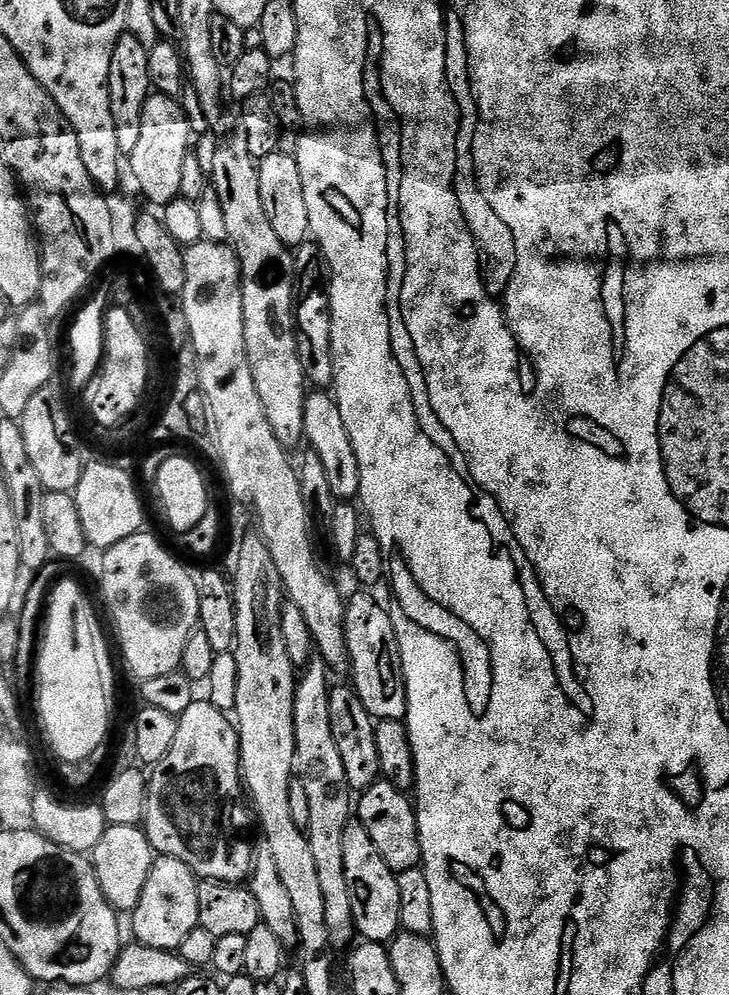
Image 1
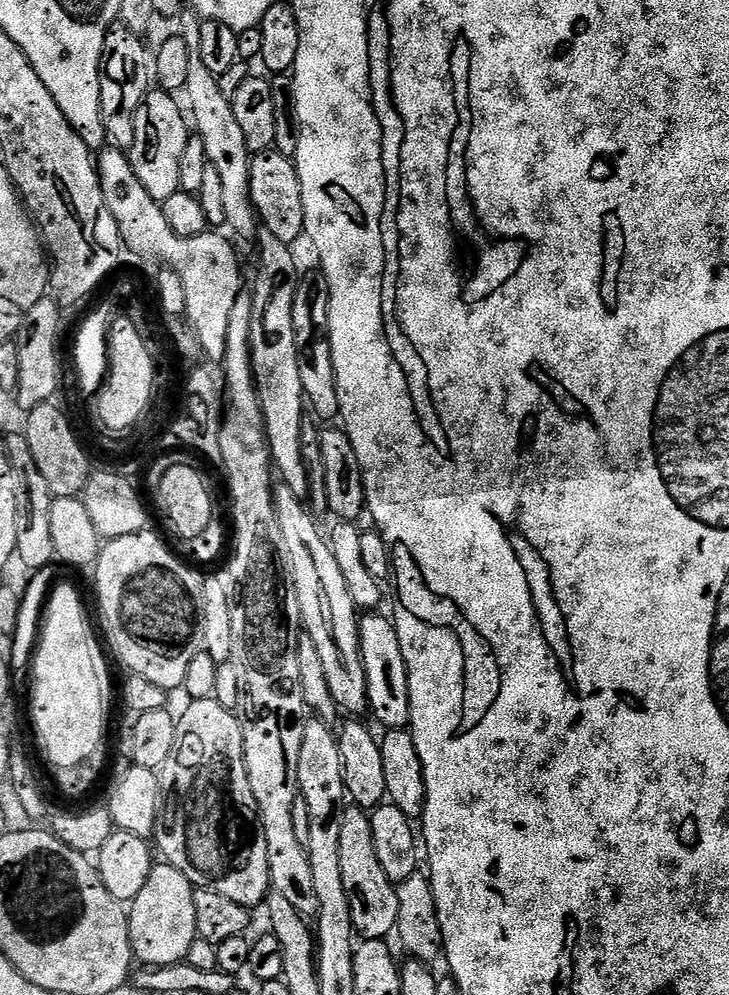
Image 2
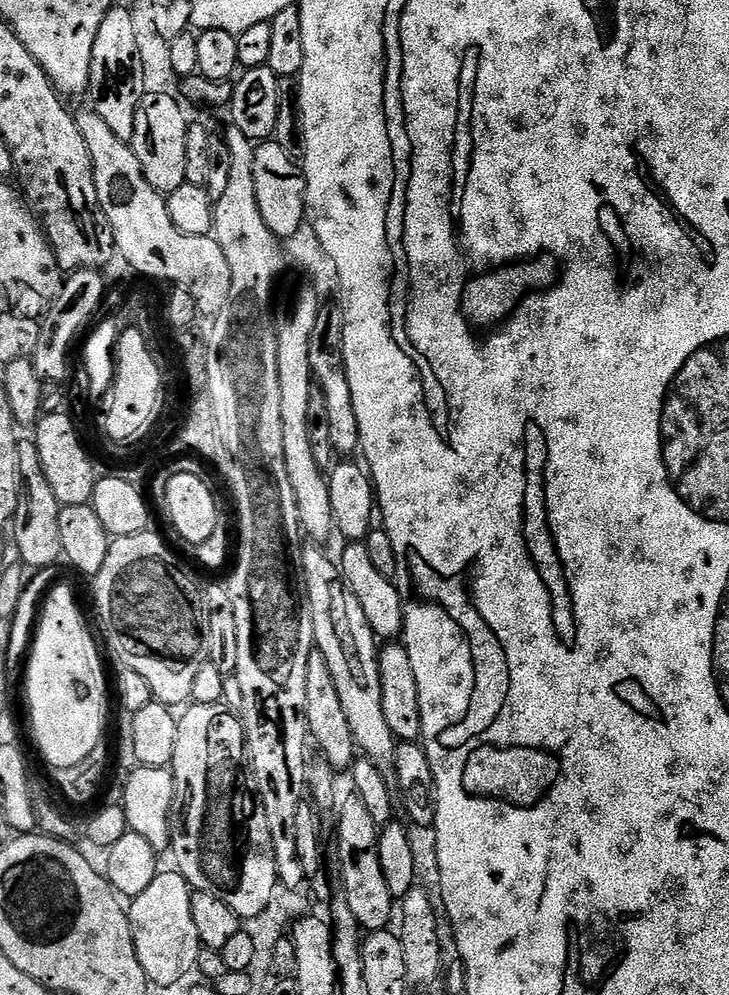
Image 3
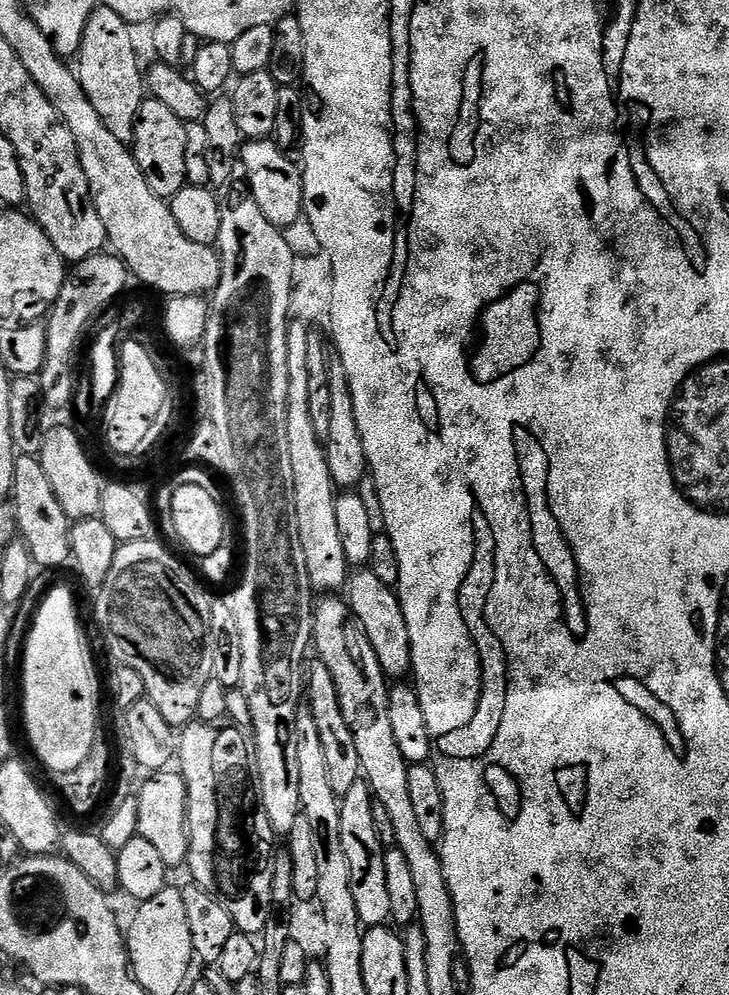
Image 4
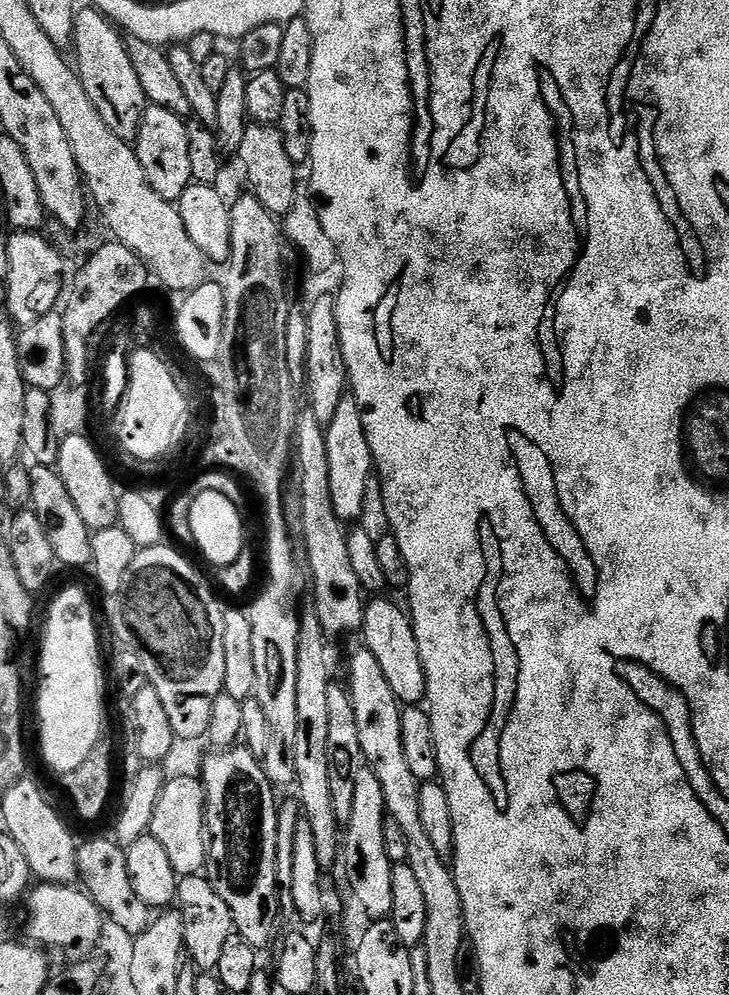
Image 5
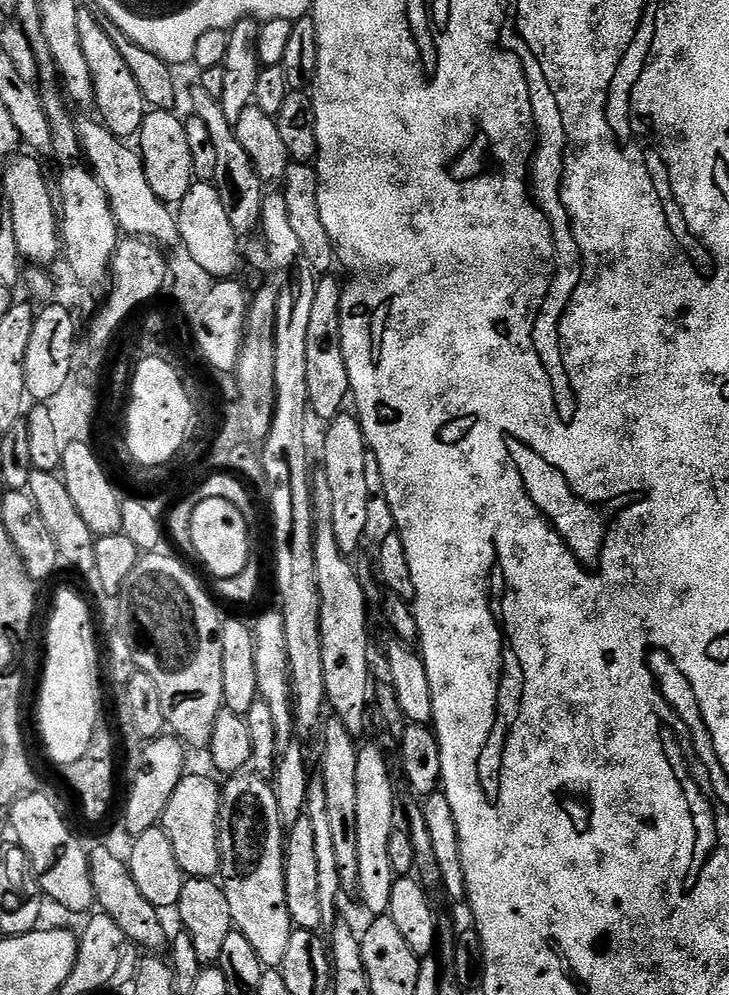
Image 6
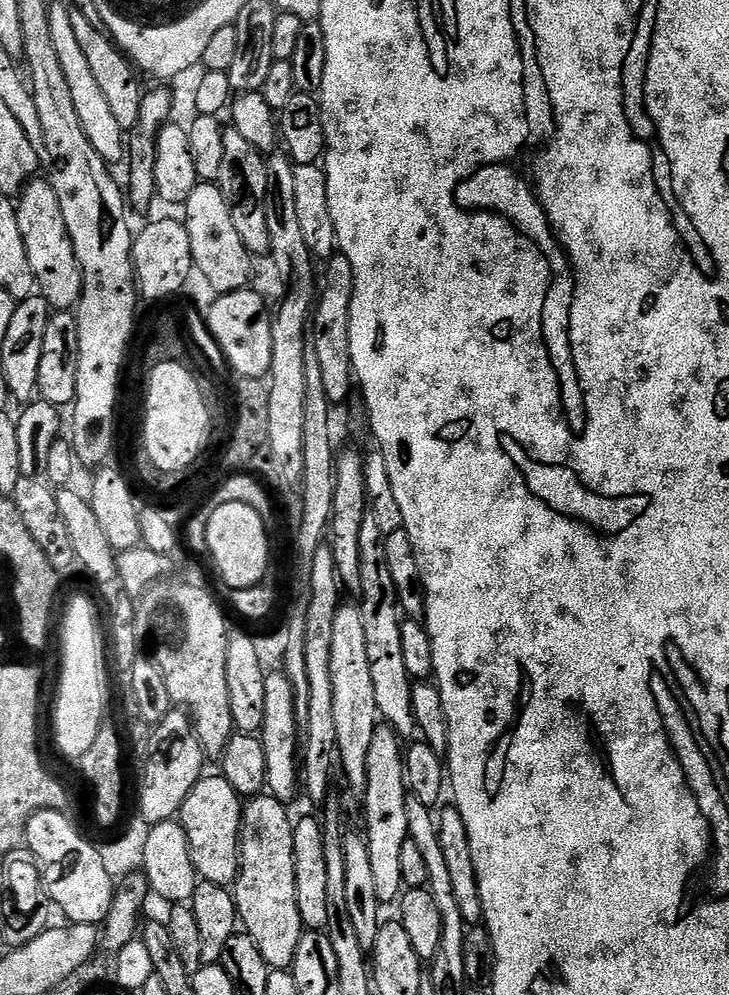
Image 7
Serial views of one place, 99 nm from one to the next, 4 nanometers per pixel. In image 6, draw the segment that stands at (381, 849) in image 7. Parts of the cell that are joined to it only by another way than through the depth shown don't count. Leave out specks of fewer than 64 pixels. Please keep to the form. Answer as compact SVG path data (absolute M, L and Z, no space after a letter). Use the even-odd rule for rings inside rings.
M376 744L363 745L358 754L358 872L360 887L358 899L373 918L383 916L390 906L390 890L398 879L390 866L390 834L398 827L396 820L396 784L392 781L392 768L384 752Z

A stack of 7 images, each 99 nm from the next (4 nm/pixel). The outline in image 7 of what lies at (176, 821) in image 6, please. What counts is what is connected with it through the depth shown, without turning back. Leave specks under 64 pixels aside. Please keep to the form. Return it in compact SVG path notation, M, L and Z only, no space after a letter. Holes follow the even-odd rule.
M223 774L205 775L190 790L186 802L180 807L179 821L186 832L190 844L190 858L196 867L196 875L205 884L217 884L223 888L235 885L240 875L240 817L242 815L242 797L236 793L234 786L226 782Z

